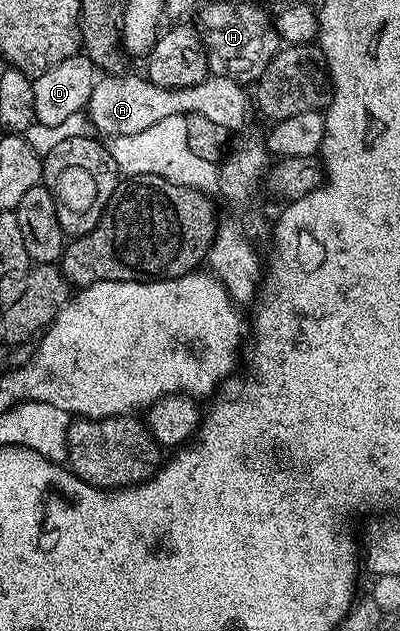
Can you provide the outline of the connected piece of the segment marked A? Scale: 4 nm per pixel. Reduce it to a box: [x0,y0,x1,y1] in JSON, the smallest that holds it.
[85,74,249,138]

